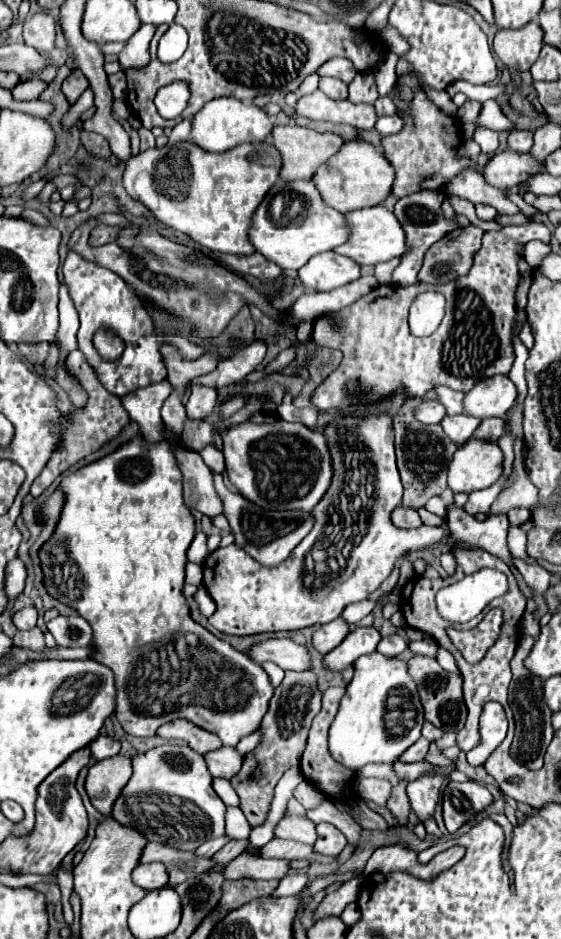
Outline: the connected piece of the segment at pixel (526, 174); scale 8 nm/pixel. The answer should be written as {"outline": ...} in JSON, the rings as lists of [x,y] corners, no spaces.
{"outline":[[[504,150],[488,160],[488,164],[484,166],[484,180],[500,190],[508,190],[540,172],[542,164],[536,164],[532,156]]]}

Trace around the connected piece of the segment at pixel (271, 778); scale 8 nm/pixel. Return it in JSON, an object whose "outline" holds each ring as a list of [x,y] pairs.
{"outline":[[[286,672],[282,684],[274,690],[270,708],[262,718],[262,732],[264,732],[262,744],[244,756],[240,774],[230,780],[240,796],[240,810],[244,812],[252,828],[264,824],[270,812],[270,804],[274,800],[274,786],[278,784],[282,774],[290,766],[300,762],[310,724],[322,708],[320,700],[322,700],[322,692],[318,690],[314,672]]]}

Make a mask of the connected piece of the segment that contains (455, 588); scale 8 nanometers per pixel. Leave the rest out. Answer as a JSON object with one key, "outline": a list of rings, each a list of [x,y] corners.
{"outline":[[[484,568],[464,580],[446,586],[436,594],[438,612],[448,622],[468,622],[478,616],[494,598],[508,592],[508,580],[502,572]]]}

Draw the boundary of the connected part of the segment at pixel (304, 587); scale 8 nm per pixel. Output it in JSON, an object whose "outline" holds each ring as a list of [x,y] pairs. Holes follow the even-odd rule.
{"outline":[[[386,414],[372,422],[338,418],[324,434],[334,460],[332,486],[314,508],[316,524],[312,532],[292,550],[292,556],[266,574],[256,564],[240,570],[240,556],[246,556],[246,552],[236,544],[214,550],[204,562],[204,586],[216,602],[216,612],[208,620],[216,630],[232,636],[252,636],[328,624],[348,604],[366,600],[390,576],[400,556],[440,542],[450,532],[448,528],[425,524],[406,530],[390,522],[390,512],[402,502],[392,418]],[[210,560],[214,562],[212,582]],[[316,576],[320,584],[316,584]]]}

